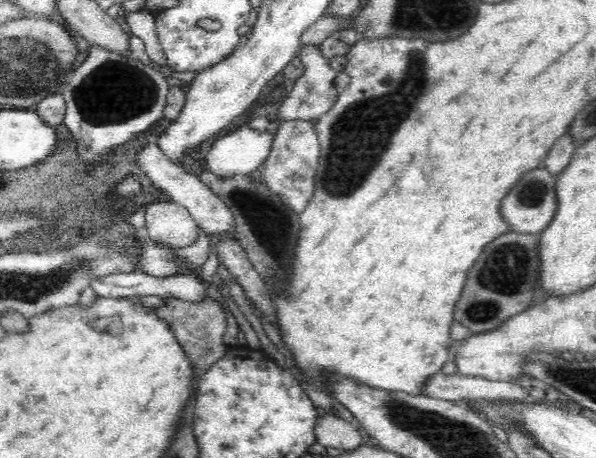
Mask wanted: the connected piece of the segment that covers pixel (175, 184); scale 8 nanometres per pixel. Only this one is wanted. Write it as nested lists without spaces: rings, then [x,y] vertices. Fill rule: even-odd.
[[[156,142],[144,146],[144,150],[135,159],[138,167],[152,181],[151,183],[160,192],[164,192],[169,196],[170,200],[182,205],[207,235],[226,234],[226,232],[232,232],[234,230],[235,218],[230,207],[220,197],[216,196],[198,176],[185,172],[183,168],[170,162],[168,157],[159,149]]]

